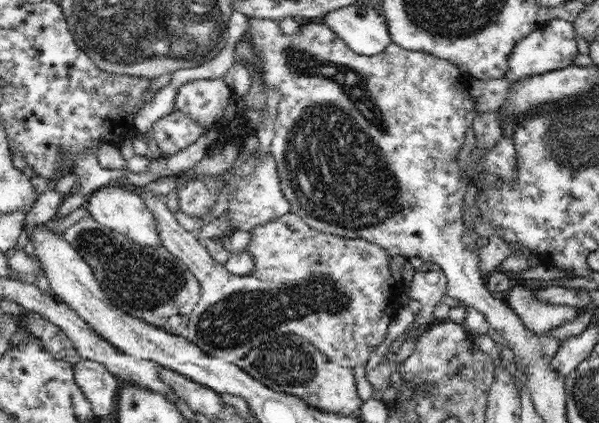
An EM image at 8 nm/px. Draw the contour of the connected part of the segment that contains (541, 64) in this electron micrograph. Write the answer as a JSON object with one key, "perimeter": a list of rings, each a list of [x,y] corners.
{"perimeter":[[[553,19],[541,24],[537,31],[521,39],[511,50],[507,60],[507,77],[517,80],[518,76],[539,75],[547,71],[569,67],[579,54],[575,34],[574,24],[565,19]]]}

